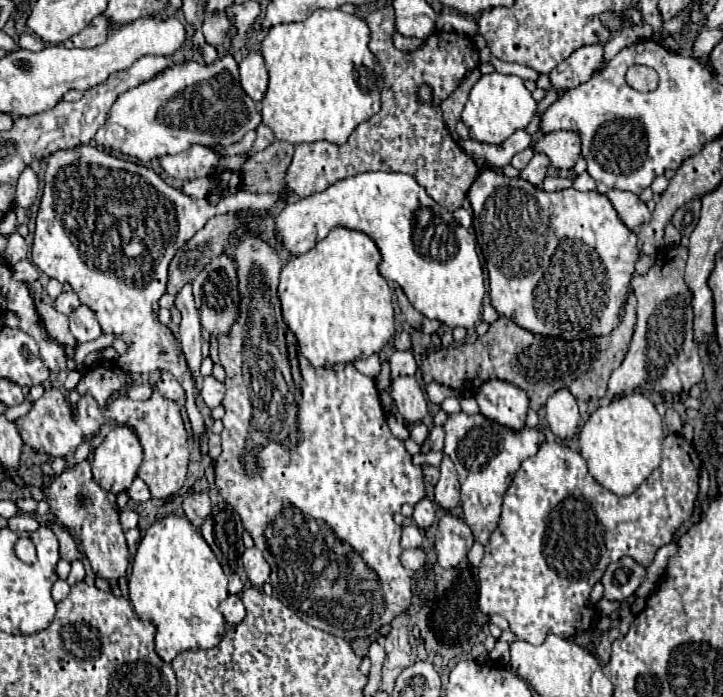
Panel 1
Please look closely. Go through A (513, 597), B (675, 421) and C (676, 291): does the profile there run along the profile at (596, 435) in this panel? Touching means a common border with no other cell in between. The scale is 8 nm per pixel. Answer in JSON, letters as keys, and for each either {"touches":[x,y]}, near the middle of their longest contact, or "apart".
{"A":{"touches":[609,489]},"B":{"touches":[663,425]},"C":{"touches":[625,394]}}

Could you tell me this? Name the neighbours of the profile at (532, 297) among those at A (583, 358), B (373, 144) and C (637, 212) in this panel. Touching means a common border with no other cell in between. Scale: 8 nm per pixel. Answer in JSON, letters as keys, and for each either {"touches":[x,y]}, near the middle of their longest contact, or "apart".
{"A":{"touches":[568,338]},"B":{"touches":[472,183]},"C":{"touches":[619,216]}}

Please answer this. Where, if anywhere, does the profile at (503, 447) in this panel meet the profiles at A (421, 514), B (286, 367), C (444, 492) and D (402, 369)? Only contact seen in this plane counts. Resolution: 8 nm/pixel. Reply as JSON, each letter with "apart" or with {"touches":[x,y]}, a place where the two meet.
{"A":"apart","B":{"touches":[415,463]},"C":{"touches":[455,471]},"D":"apart"}

